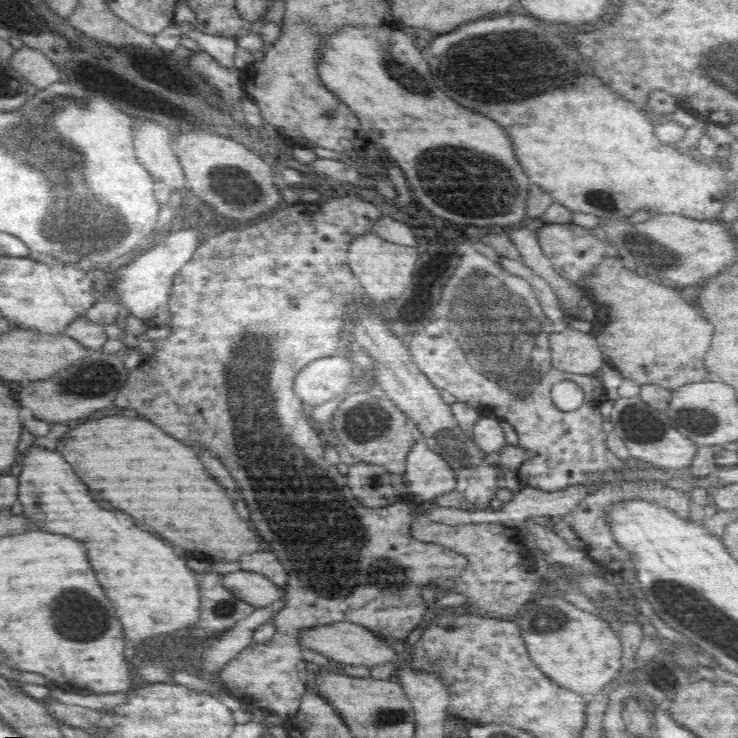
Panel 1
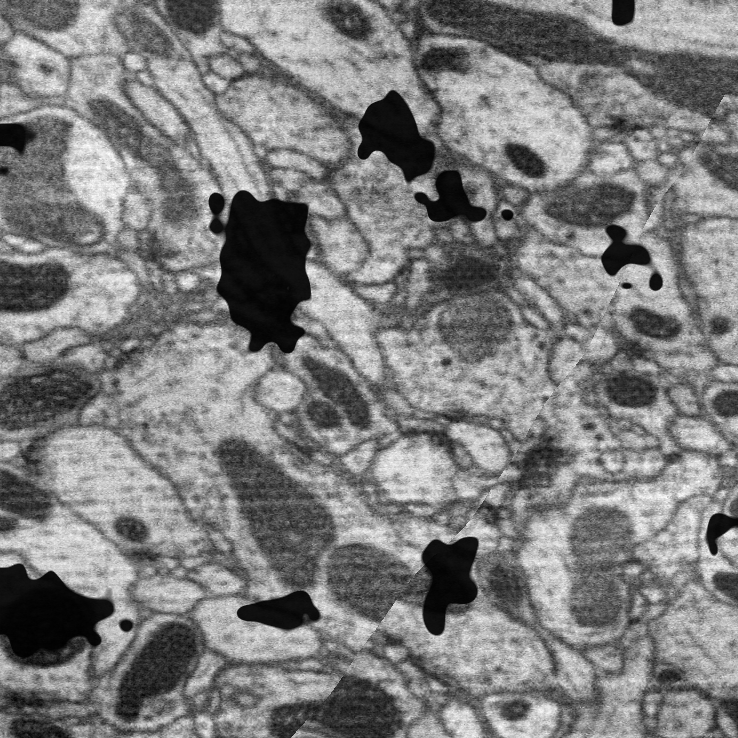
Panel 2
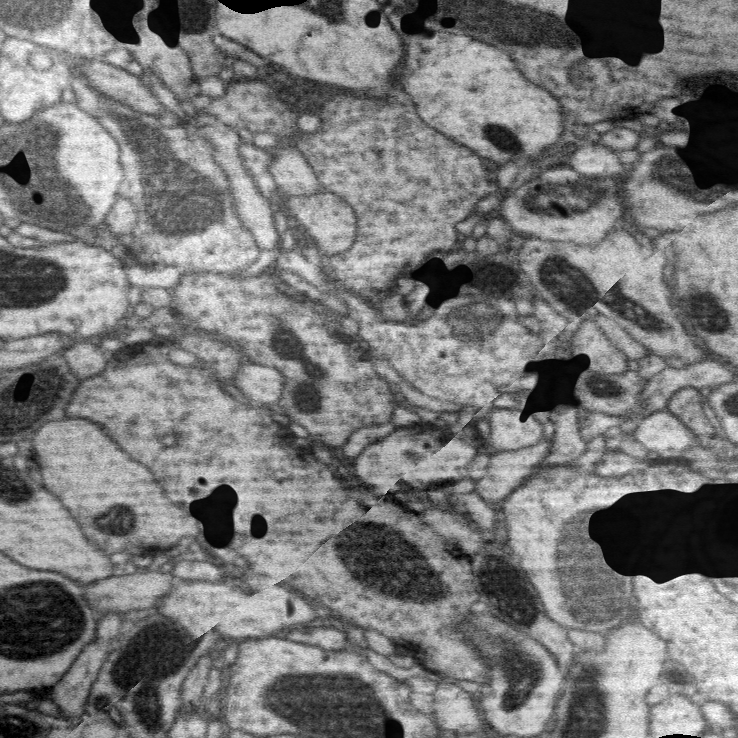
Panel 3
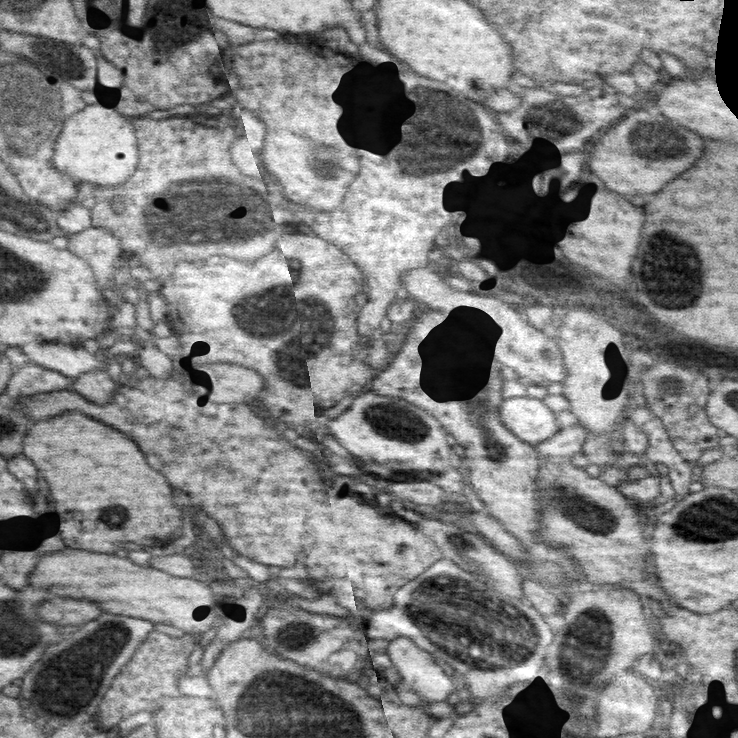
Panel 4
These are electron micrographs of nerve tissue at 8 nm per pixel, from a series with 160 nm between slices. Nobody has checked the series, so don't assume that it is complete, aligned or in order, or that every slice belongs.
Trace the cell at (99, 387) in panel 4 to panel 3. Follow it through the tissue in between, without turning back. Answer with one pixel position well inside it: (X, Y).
(84, 359)

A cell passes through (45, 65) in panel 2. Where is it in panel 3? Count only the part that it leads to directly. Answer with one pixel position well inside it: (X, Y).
(19, 91)

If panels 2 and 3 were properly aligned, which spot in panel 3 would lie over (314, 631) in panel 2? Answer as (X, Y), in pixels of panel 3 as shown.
(332, 611)

